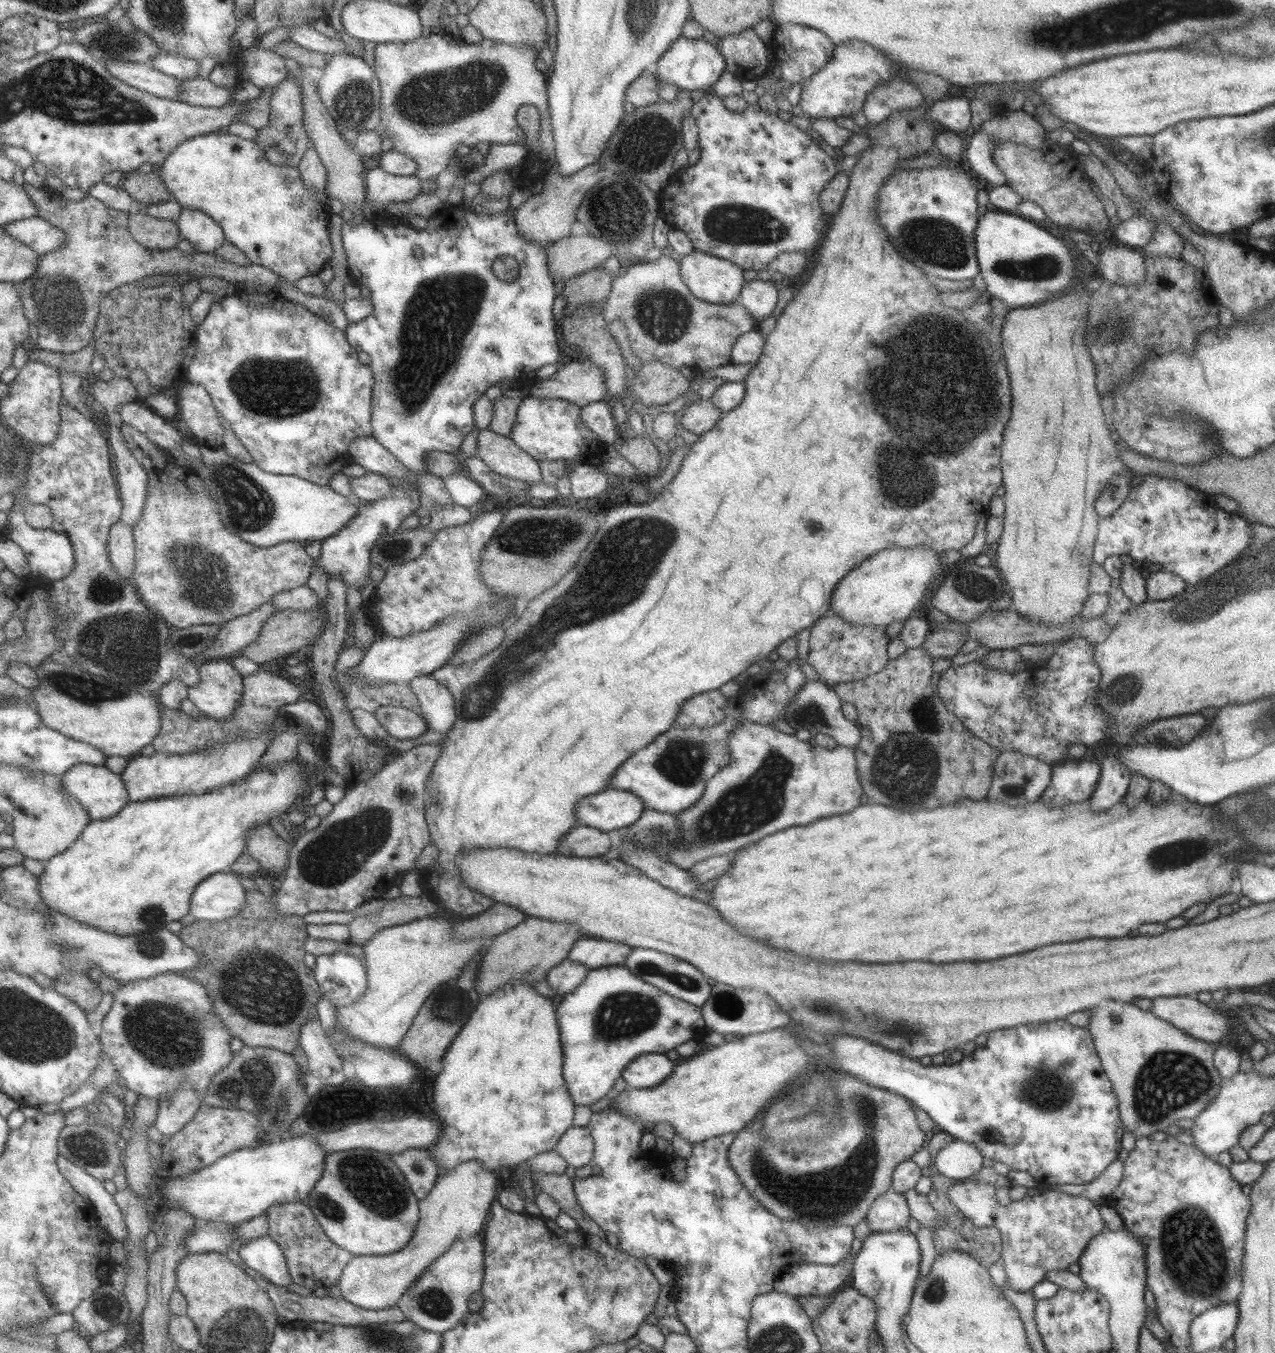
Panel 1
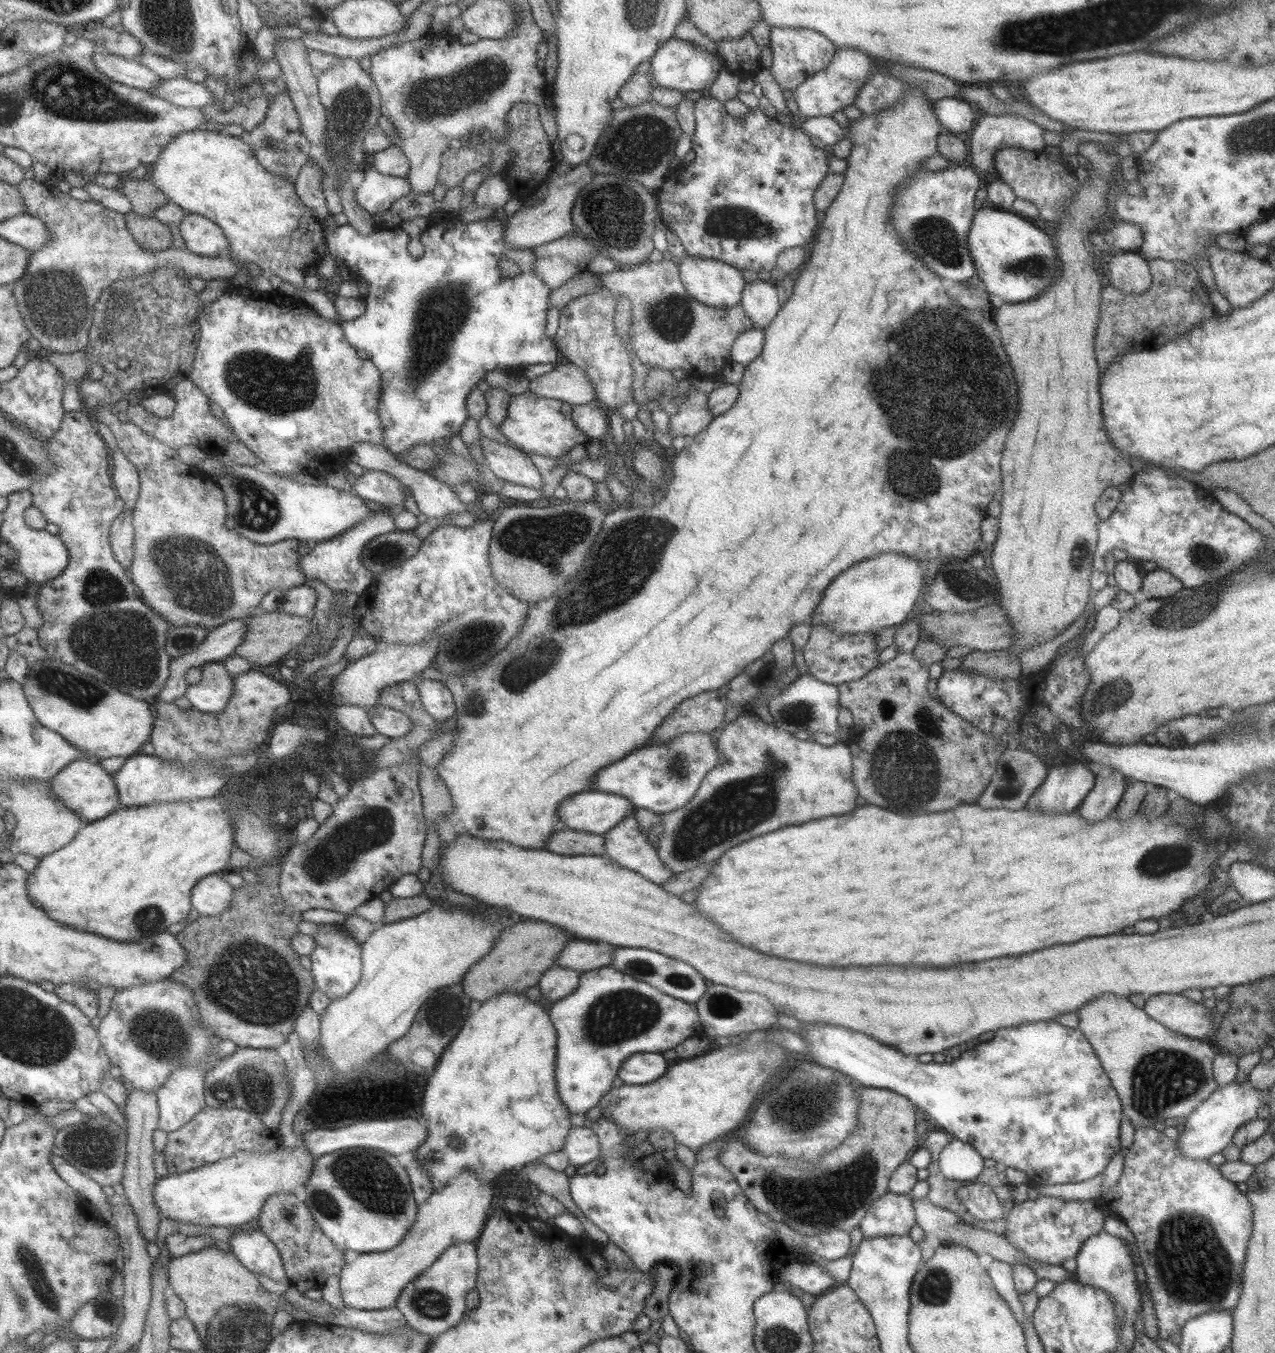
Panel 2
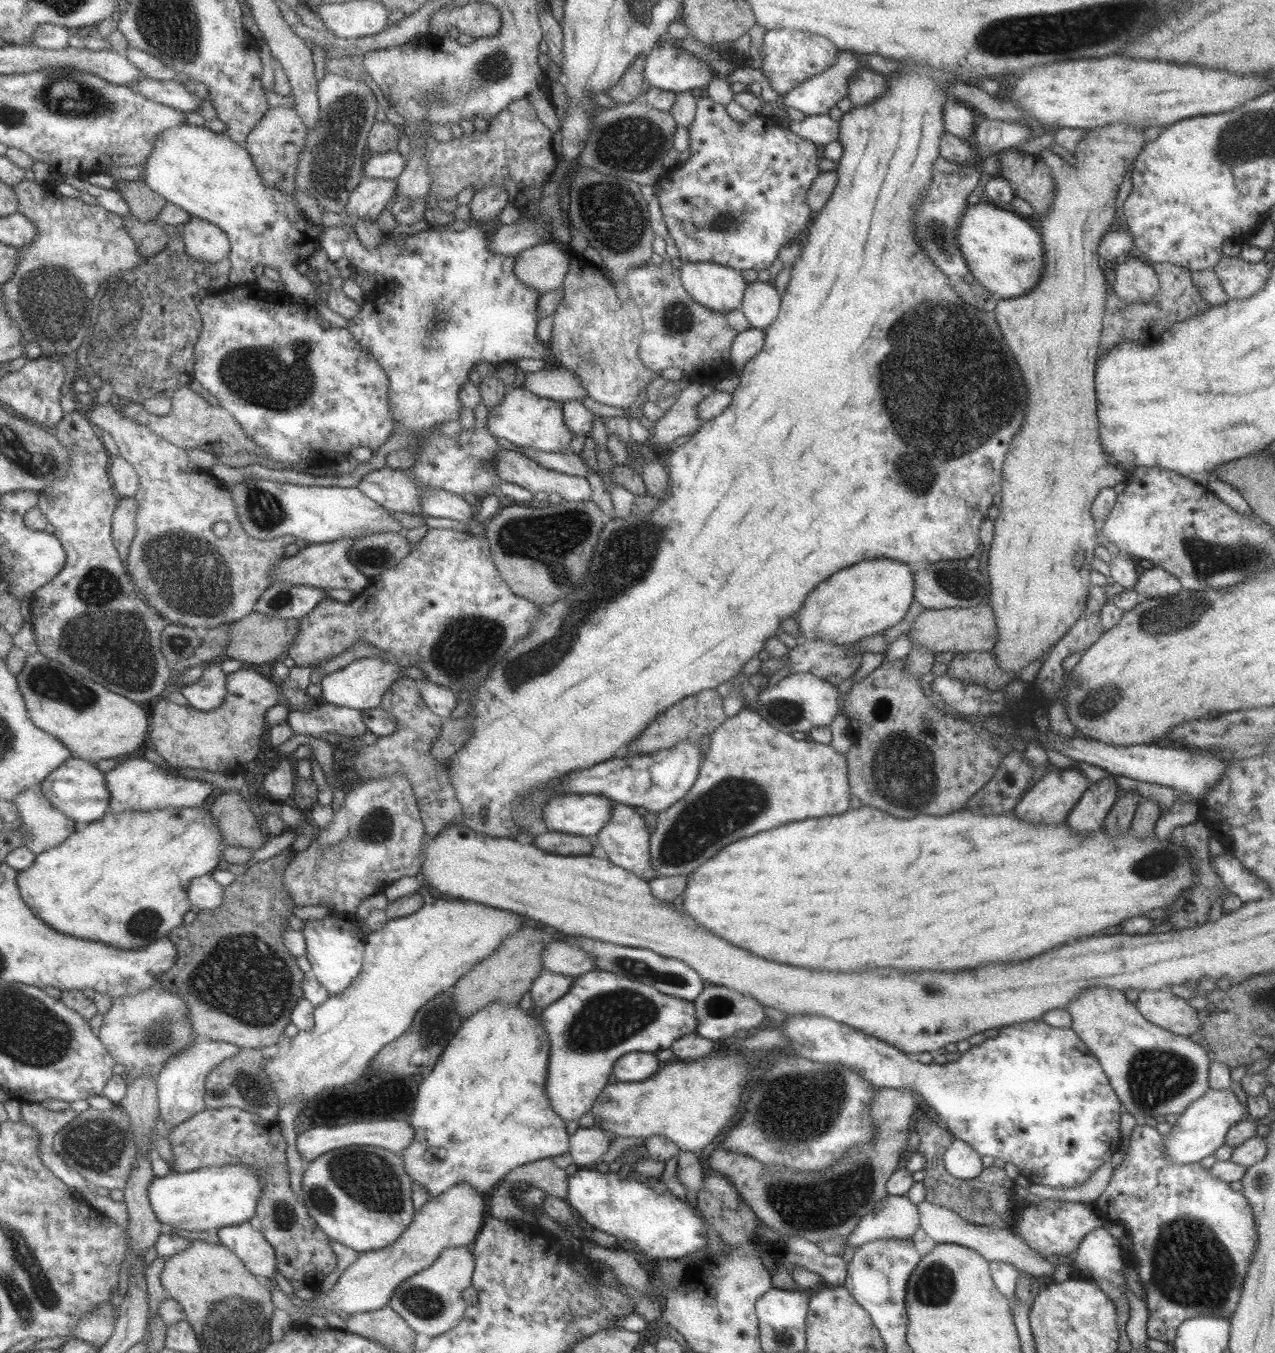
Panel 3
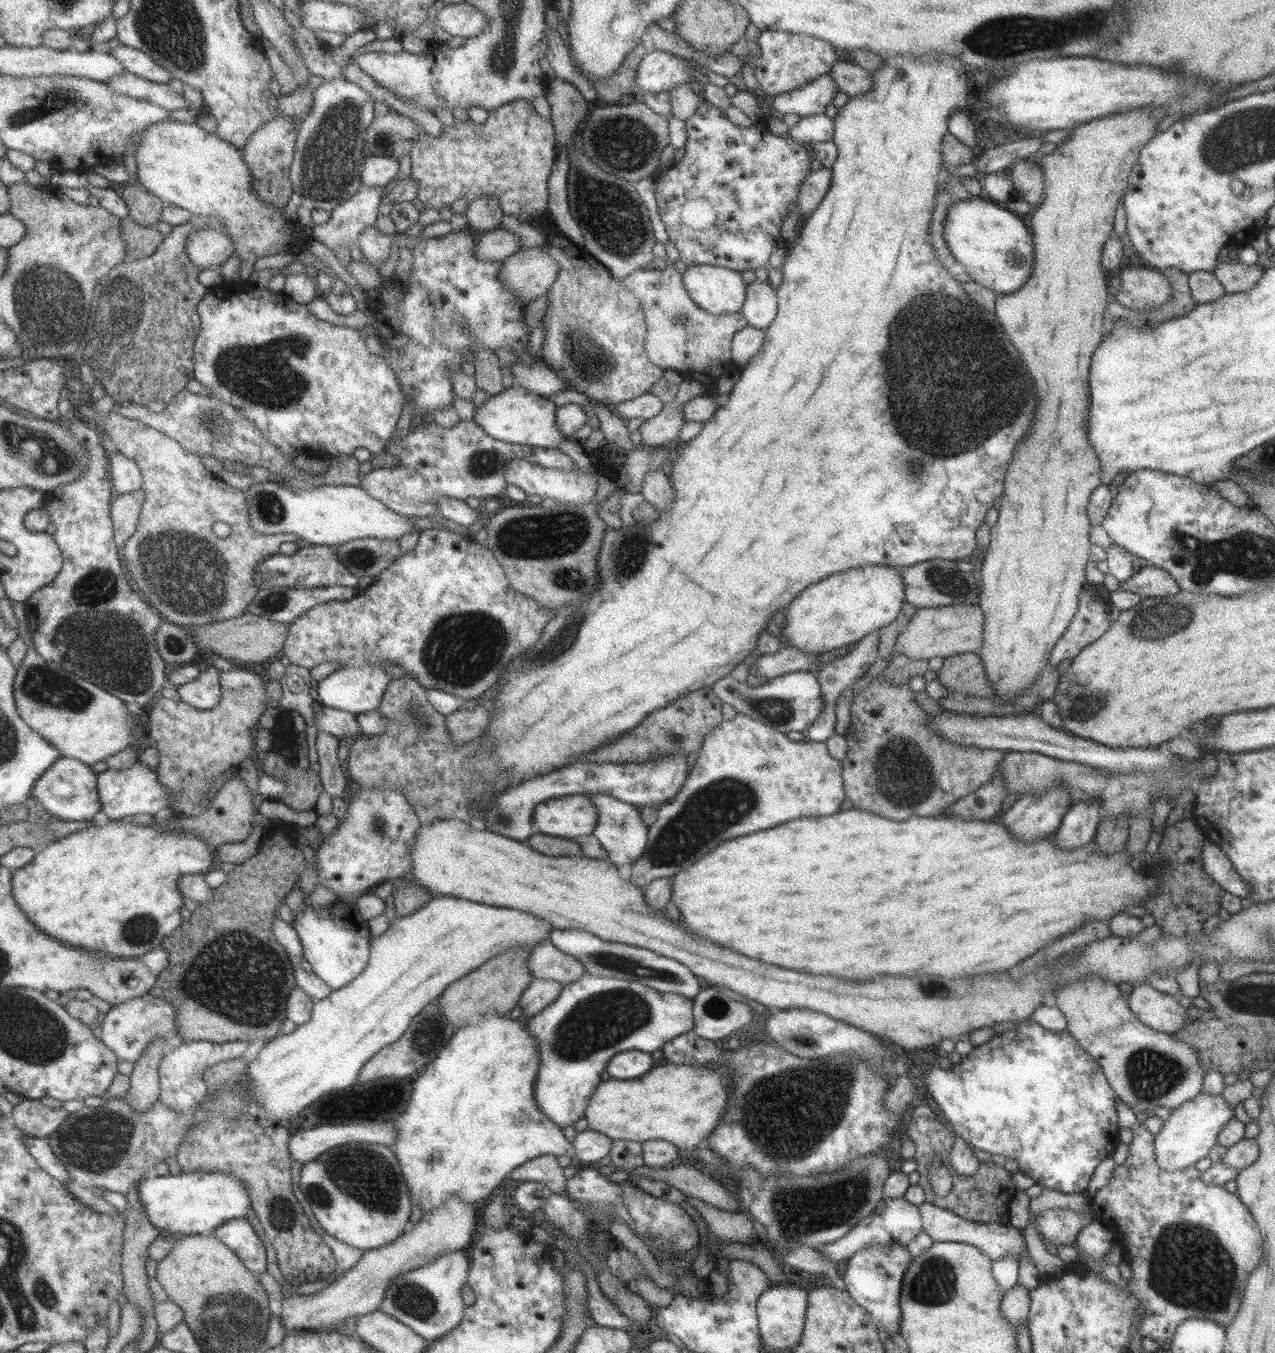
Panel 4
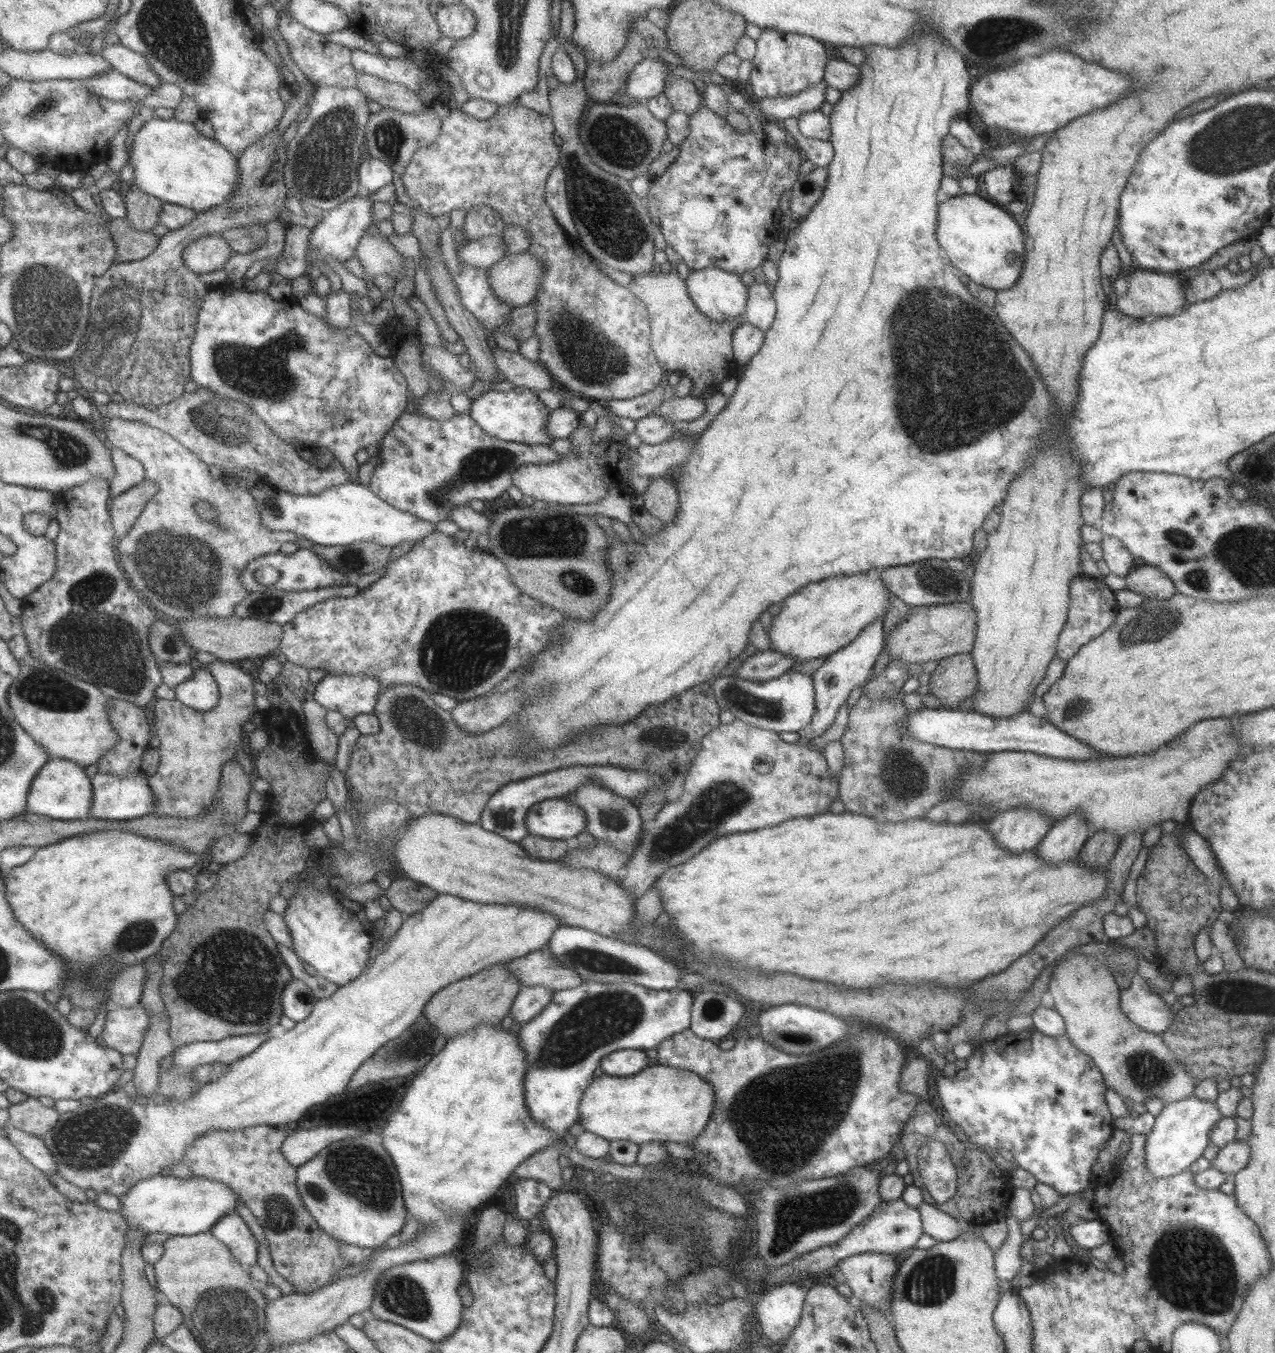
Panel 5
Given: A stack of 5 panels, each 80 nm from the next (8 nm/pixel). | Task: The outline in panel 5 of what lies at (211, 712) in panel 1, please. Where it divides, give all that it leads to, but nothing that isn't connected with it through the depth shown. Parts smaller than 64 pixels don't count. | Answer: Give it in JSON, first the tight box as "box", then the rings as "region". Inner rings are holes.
{"box":[176,669,220,712],"region":[[[198,669],[192,677],[176,687],[177,699],[199,712],[214,710],[220,704],[220,685],[208,669]]]}

